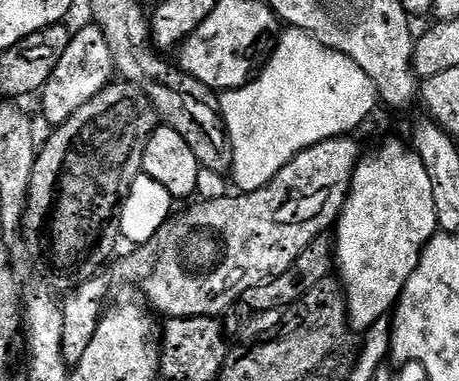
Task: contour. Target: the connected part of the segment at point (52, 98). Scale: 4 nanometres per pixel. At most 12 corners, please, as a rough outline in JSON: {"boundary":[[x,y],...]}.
{"boundary":[[96,24],[72,34],[41,90],[41,113],[61,125],[114,80]]}

